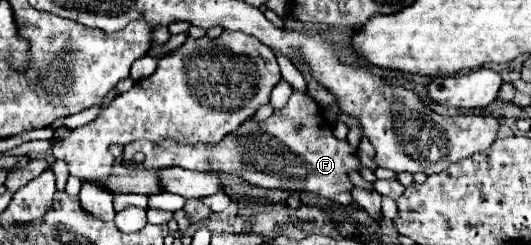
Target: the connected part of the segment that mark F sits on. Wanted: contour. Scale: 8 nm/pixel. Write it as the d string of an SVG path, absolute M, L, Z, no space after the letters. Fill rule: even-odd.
M293 92L287 106L283 110L275 110L265 122L255 124L249 120L249 136L229 134L215 146L205 144L191 144L179 146L171 140L165 142L149 142L137 140L123 148L123 160L131 168L145 168L145 170L159 170L167 166L181 166L187 170L197 172L225 172L235 174L249 184L261 188L283 188L291 192L313 192L331 202L349 206L355 204L351 190L353 184L349 180L351 172L361 170L359 156L349 146L347 140L337 140L327 126L317 124L317 116L321 114L321 106L307 94ZM143 152L145 160L135 162L133 154Z

